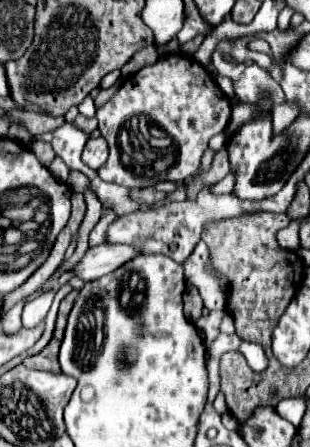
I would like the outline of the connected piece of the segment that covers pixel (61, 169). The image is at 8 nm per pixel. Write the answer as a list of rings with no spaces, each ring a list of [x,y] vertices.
[[[56,158],[56,160],[54,160],[54,164],[50,164],[50,168],[48,168],[48,170],[52,172],[52,176],[54,176],[56,180],[66,182],[66,178],[68,178],[68,166],[66,166],[60,158]]]

